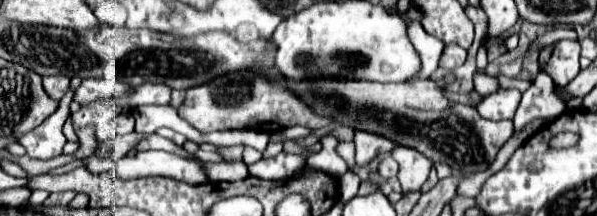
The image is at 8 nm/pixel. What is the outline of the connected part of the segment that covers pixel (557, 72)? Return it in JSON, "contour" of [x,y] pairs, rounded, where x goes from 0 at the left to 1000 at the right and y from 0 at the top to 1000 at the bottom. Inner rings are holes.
{"contour":[[[931,190],[905,236],[905,329],[925,356],[935,421],[935,458],[941,468],[958,458],[958,440],[945,431],[945,403],[966,347],[966,315],[972,315],[972,241],[968,190]]]}

